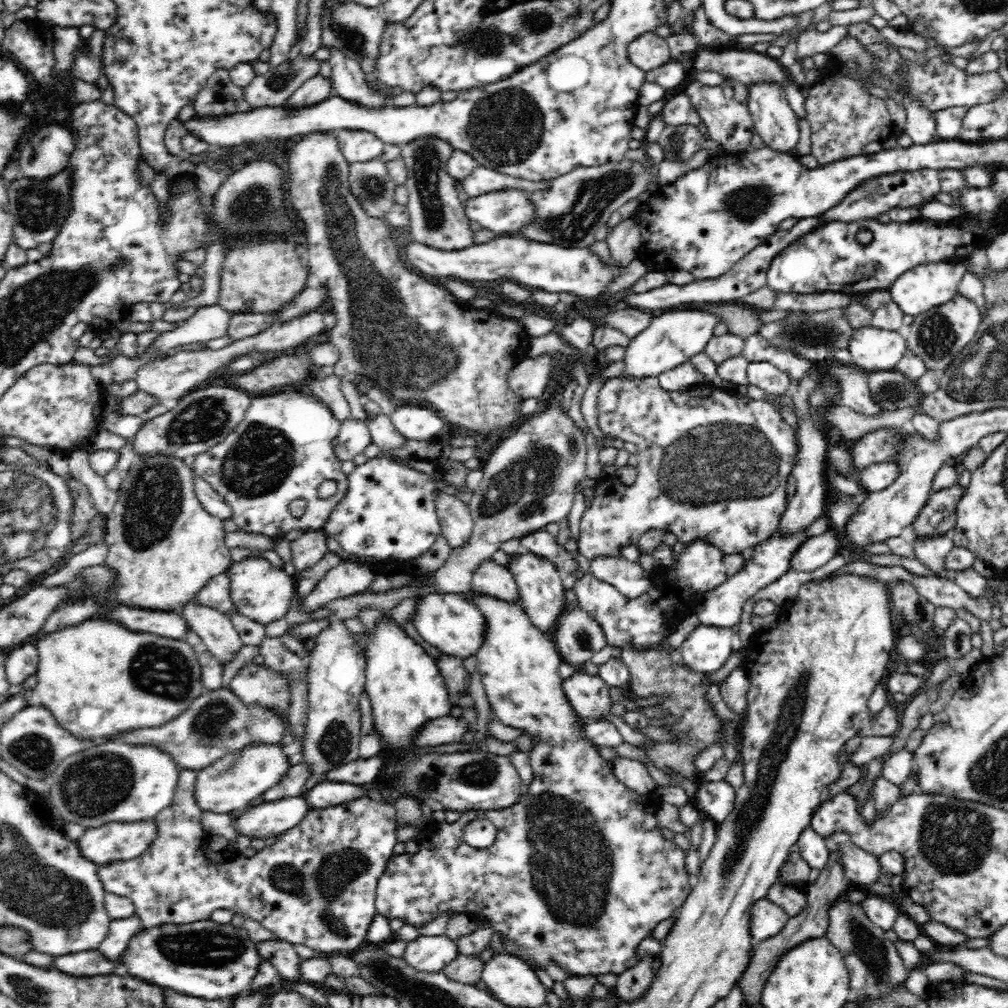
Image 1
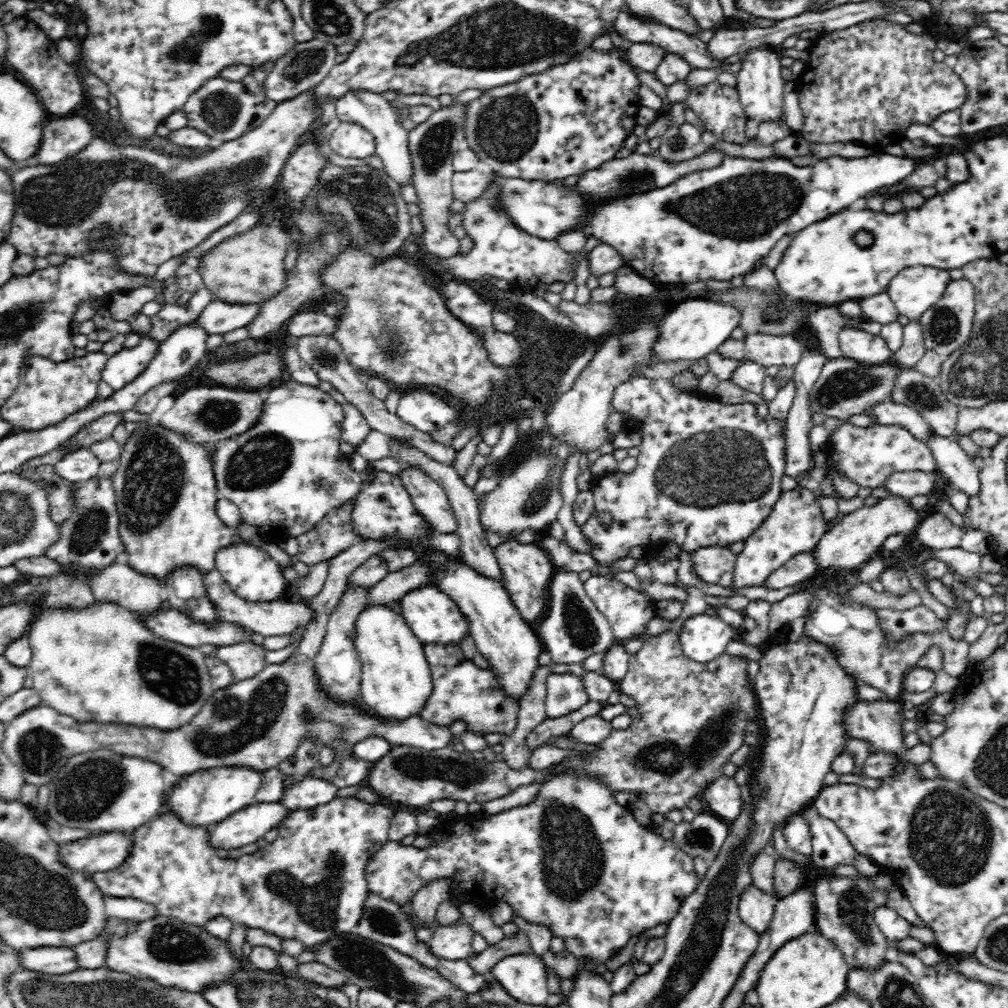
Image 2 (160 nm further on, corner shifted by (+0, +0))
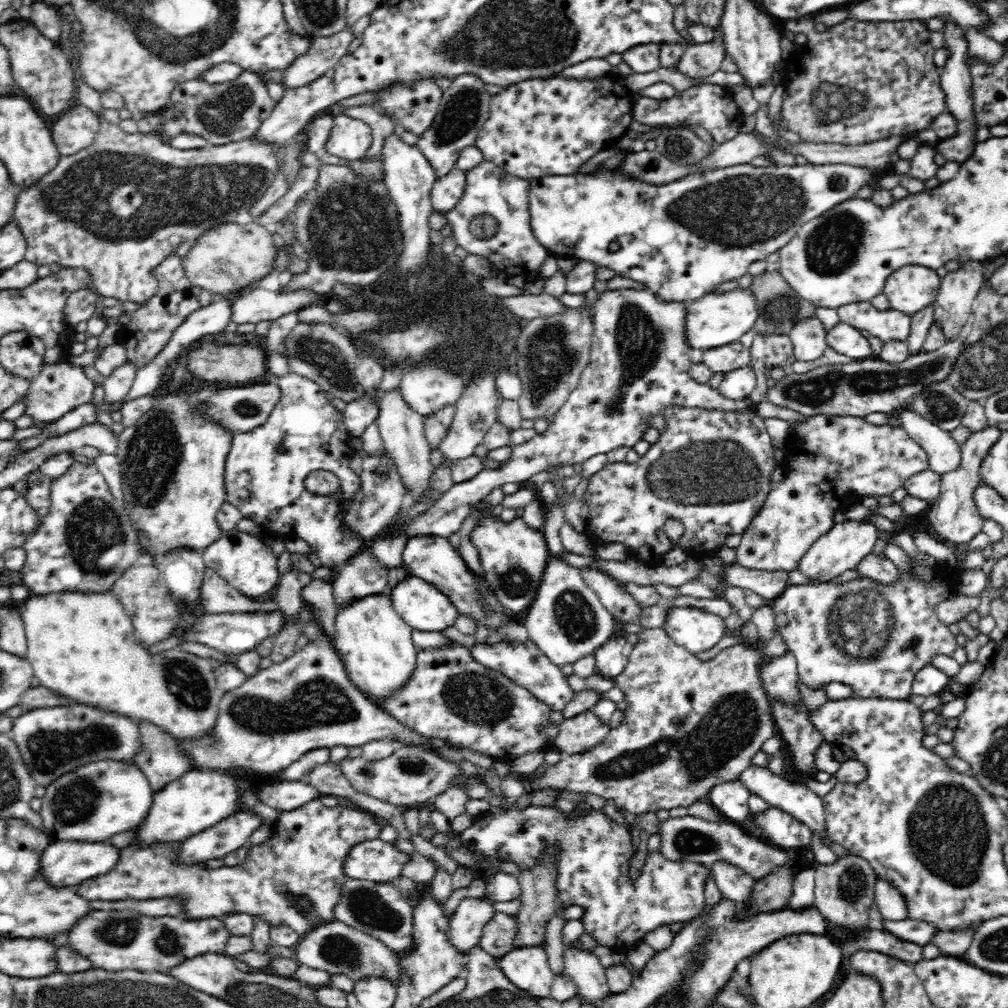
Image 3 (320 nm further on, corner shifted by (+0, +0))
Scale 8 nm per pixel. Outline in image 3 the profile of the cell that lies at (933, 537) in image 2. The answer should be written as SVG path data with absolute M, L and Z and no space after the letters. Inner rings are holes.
M987 424L982 430L973 432L961 444L961 467L955 471L947 472L941 477L939 498L929 506L928 520L932 525L932 532L934 532L935 537L956 550L961 550L970 543L986 524L987 520L980 515L978 504L974 501L974 491L978 486L978 480L981 480L979 470L982 461L989 453L990 446L998 440L998 436L1000 436L1000 429Z

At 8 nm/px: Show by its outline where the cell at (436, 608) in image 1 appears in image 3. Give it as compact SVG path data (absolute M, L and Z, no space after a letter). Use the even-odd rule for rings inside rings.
M411 574L391 589L389 597L406 624L418 630L446 630L459 612L440 589Z

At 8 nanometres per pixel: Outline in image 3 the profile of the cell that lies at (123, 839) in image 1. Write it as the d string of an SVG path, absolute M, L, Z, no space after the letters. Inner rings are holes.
M52 841L46 846L44 852L40 854L40 875L50 887L69 887L77 886L85 880L102 876L110 872L120 856L120 849L115 847L111 842L76 842L76 841Z

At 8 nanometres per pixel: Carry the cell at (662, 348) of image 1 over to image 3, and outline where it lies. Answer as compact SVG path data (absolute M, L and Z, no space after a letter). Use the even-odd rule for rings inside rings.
M737 287L731 291L705 294L703 298L689 302L686 315L686 334L689 345L697 353L706 348L716 348L739 341L743 334L754 330L758 318L758 303L748 288Z

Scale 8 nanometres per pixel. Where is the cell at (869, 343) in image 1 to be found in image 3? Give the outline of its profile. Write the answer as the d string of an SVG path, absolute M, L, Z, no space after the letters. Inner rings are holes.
M842 321L826 330L825 339L826 344L837 354L844 354L850 358L861 358L862 360L872 357L868 335Z

